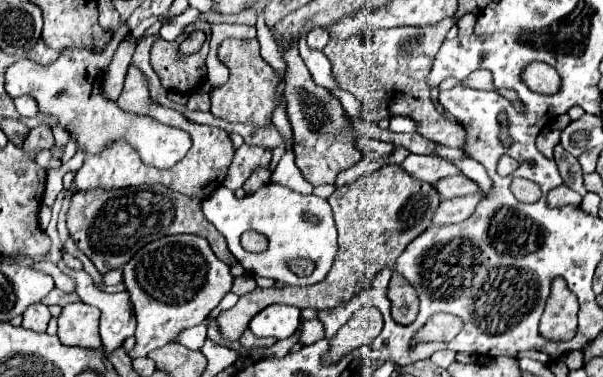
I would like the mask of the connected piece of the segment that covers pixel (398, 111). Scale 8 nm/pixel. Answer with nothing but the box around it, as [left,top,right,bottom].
[323,18,465,148]

